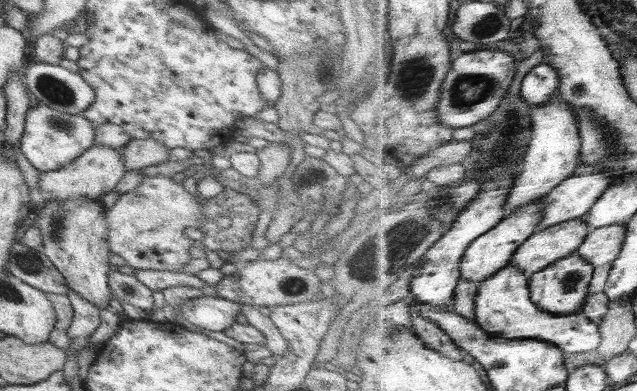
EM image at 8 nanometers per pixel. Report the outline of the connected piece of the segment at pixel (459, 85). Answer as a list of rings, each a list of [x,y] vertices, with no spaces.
[[[491,49],[459,55],[453,61],[453,70],[449,71],[445,79],[444,87],[442,88],[442,98],[437,107],[438,117],[442,120],[442,123],[454,129],[467,128],[467,126],[473,126],[473,124],[477,124],[481,120],[488,119],[501,106],[502,100],[509,92],[509,86],[511,86],[513,76],[515,76],[517,58],[511,52]]]

